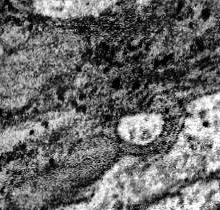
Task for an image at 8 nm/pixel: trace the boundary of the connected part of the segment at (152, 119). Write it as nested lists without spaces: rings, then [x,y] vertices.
[[[139,110],[123,114],[117,122],[117,136],[125,144],[147,148],[153,144],[165,130],[165,116],[161,112]]]

